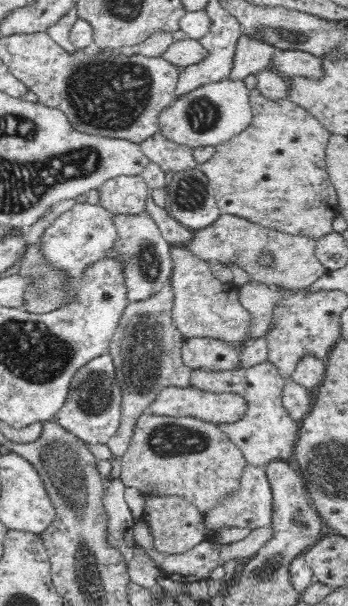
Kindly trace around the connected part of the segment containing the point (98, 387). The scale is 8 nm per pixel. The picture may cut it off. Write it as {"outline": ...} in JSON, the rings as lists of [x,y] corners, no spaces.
{"outline":[[[108,352],[95,357],[73,376],[65,403],[55,421],[88,444],[106,444],[121,423],[122,391],[116,380],[113,358]]]}

